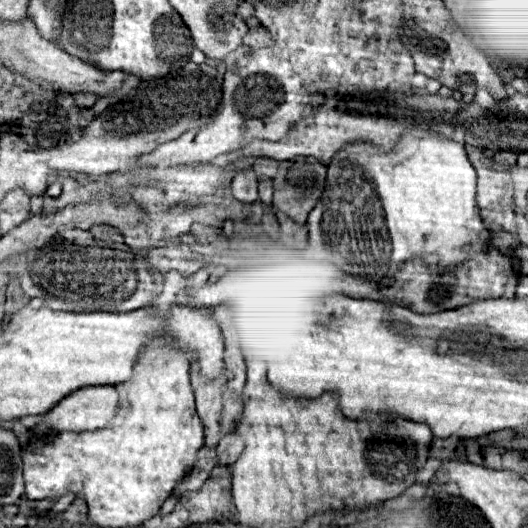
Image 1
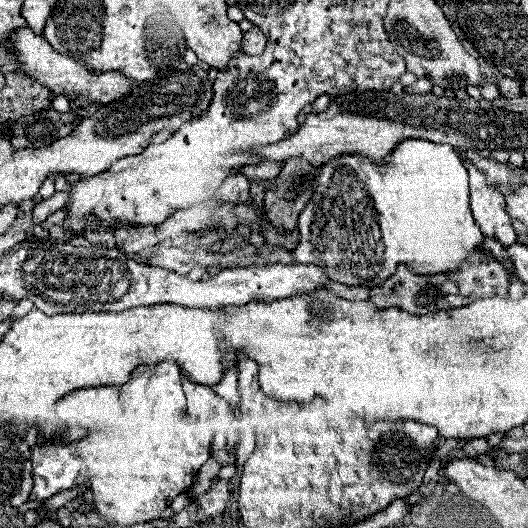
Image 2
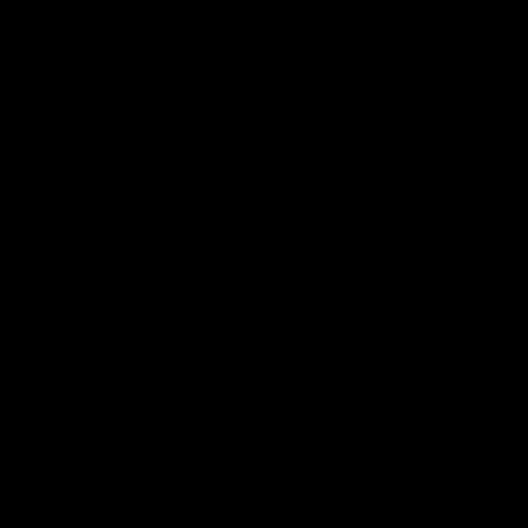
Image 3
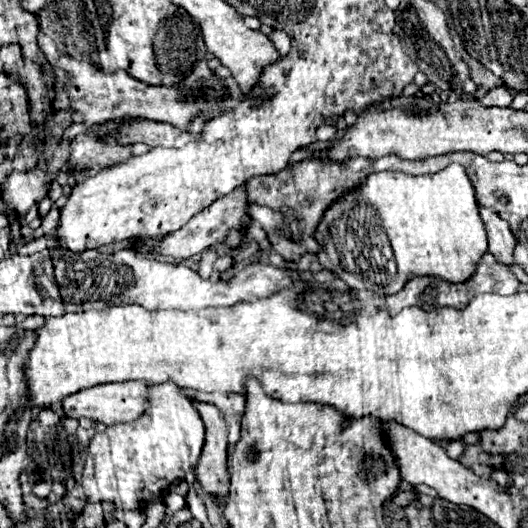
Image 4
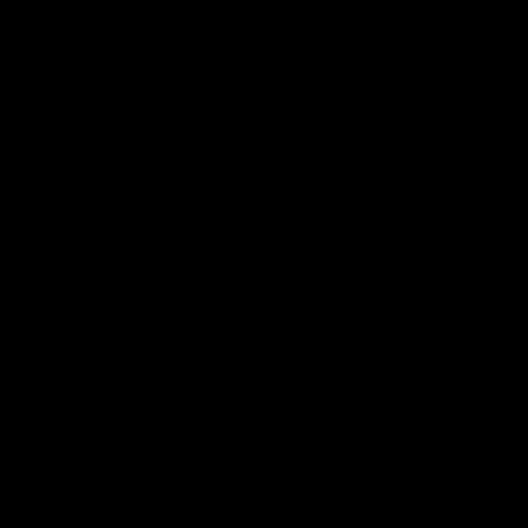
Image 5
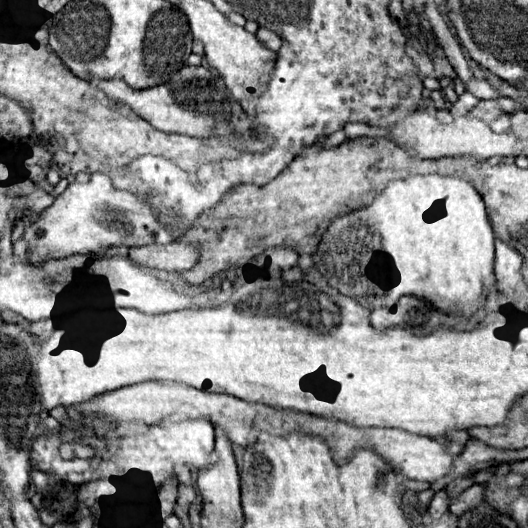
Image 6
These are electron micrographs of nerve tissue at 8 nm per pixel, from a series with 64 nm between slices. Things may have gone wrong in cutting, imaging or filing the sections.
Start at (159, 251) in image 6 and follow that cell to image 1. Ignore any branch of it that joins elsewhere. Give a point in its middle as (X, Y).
(245, 189)

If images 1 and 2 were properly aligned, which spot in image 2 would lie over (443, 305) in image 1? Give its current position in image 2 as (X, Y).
(435, 305)

